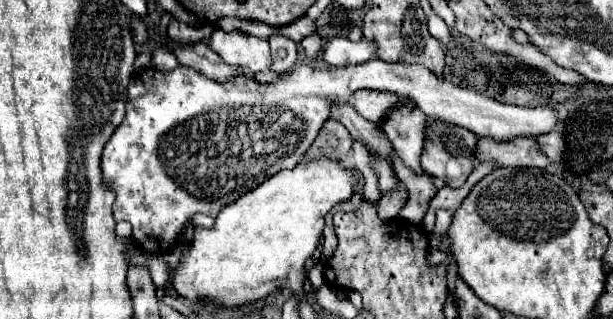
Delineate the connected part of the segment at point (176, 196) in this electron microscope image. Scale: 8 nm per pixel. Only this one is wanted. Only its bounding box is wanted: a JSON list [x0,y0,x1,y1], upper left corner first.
[101,60,557,254]

